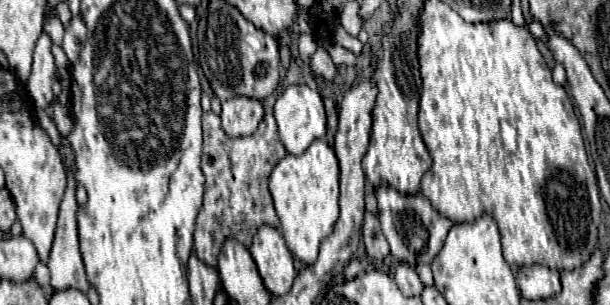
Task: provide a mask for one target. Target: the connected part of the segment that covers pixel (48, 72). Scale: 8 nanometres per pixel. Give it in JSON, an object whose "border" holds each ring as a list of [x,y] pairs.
{"border":[[[42,33],[36,41],[32,73],[26,81],[26,89],[28,89],[36,109],[48,109],[54,99],[52,83],[56,79],[56,65],[54,65],[54,57],[52,57],[50,47],[52,47],[50,35]]]}

